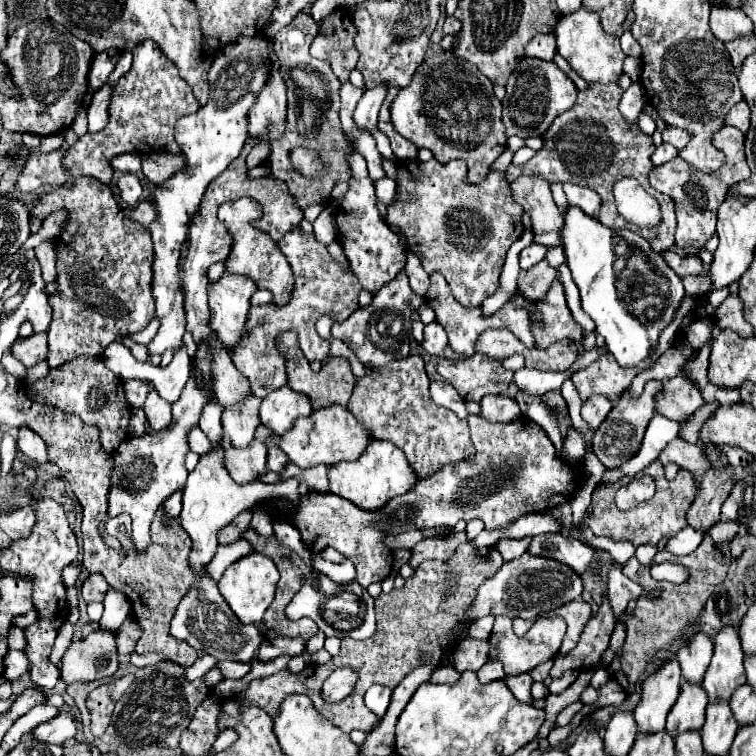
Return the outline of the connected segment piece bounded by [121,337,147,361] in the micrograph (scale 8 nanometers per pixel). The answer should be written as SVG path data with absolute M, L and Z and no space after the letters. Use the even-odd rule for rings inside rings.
M121 337L121 343L133 353L133 357L135 357L137 361L147 361L147 347L145 347L145 345L133 343L129 337Z

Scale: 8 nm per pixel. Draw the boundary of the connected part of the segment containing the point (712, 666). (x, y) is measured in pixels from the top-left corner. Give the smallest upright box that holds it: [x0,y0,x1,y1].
[703,625,747,701]

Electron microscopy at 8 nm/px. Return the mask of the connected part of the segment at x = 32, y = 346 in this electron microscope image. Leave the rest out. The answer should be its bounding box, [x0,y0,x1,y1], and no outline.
[11,333,47,367]

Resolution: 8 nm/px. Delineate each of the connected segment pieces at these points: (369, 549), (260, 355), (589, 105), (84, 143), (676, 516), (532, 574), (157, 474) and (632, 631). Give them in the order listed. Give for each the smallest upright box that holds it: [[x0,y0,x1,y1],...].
[[277,415,583,587],[231,227,363,397],[507,85,675,253],[17,41,199,193],[581,461,695,547],[451,553,583,643],[107,349,213,553],[607,535,731,693]]

